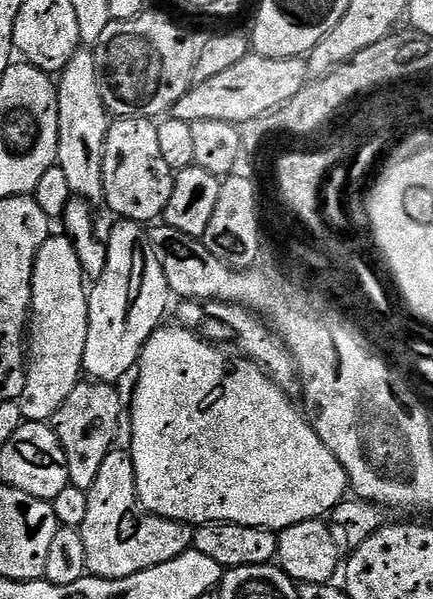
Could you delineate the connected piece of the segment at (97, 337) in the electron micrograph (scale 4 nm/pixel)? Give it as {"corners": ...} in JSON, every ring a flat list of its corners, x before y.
{"corners":[[137,221,117,222,118,226,111,231,106,241,106,262,104,275,89,286,88,296,88,343,84,343,83,374,91,381,118,383,126,372,137,366,144,343,163,324,162,316,172,302,172,294,168,287,168,279,164,279,164,271,156,255,152,255,152,243,147,230]]}

